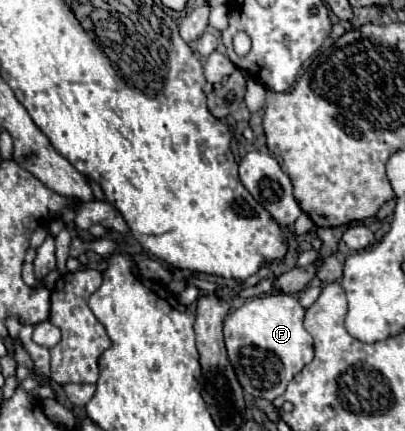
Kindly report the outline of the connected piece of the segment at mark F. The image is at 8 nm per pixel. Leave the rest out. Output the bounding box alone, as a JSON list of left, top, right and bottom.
[223,291,313,401]

